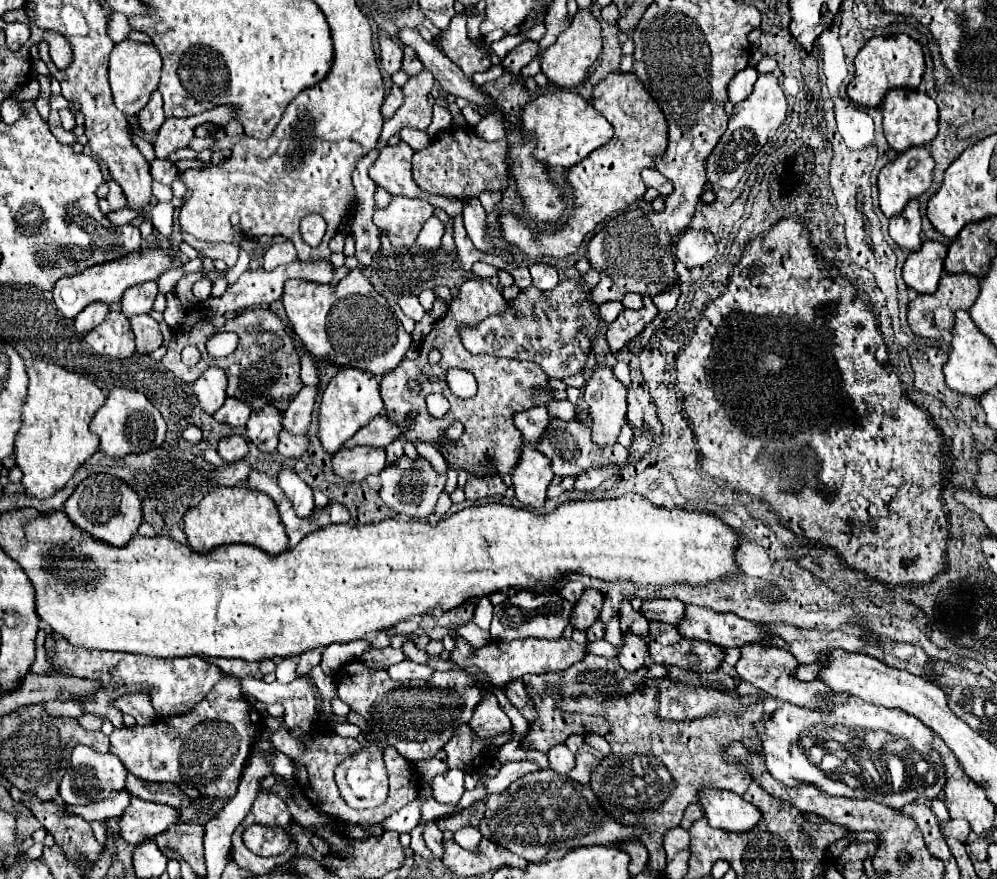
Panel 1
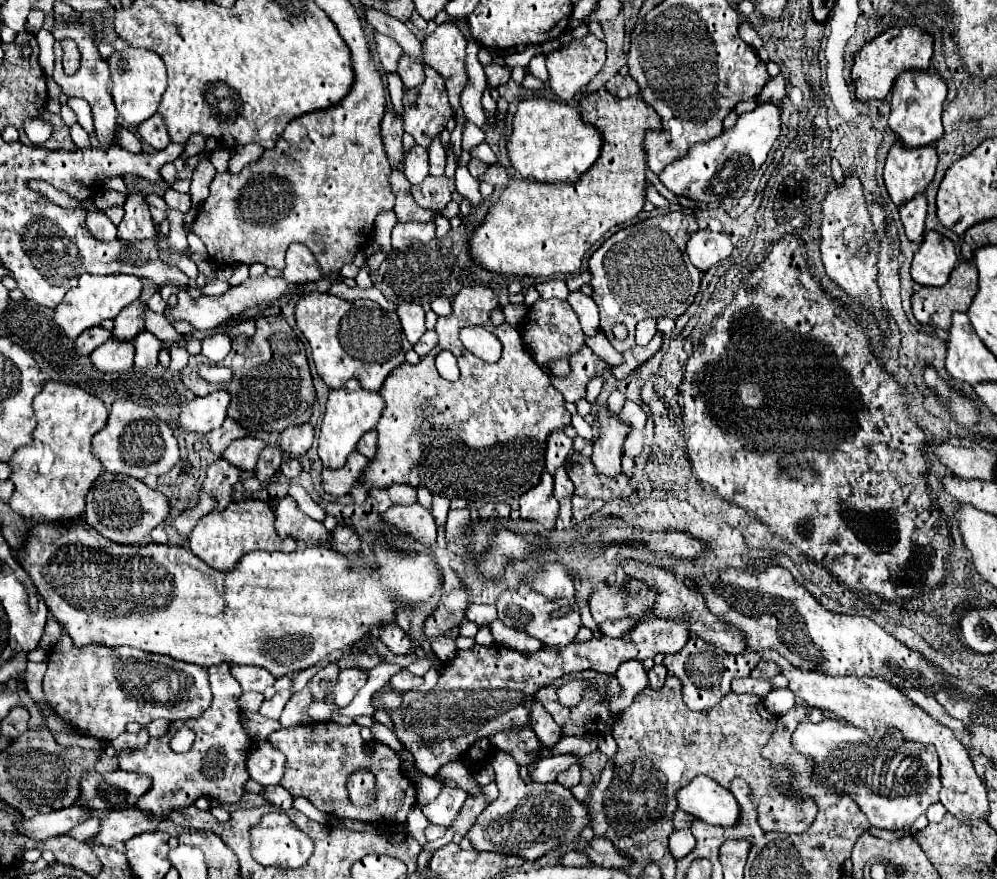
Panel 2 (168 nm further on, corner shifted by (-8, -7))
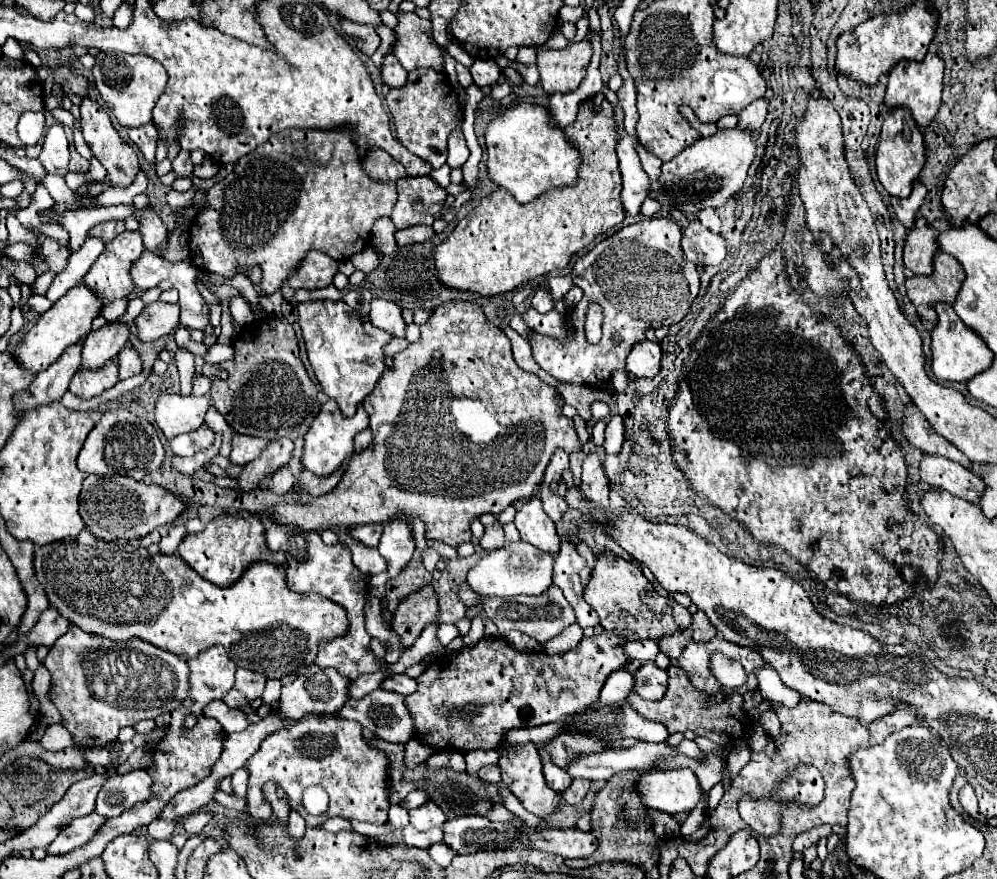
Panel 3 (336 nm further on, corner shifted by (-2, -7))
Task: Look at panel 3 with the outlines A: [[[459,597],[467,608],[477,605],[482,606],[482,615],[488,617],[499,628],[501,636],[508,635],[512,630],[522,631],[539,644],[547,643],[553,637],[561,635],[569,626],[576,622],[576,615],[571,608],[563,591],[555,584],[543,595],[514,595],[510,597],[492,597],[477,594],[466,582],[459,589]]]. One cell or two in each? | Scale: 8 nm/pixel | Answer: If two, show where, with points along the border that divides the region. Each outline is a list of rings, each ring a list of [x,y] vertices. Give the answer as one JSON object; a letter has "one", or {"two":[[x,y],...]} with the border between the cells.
{"A":"one"}

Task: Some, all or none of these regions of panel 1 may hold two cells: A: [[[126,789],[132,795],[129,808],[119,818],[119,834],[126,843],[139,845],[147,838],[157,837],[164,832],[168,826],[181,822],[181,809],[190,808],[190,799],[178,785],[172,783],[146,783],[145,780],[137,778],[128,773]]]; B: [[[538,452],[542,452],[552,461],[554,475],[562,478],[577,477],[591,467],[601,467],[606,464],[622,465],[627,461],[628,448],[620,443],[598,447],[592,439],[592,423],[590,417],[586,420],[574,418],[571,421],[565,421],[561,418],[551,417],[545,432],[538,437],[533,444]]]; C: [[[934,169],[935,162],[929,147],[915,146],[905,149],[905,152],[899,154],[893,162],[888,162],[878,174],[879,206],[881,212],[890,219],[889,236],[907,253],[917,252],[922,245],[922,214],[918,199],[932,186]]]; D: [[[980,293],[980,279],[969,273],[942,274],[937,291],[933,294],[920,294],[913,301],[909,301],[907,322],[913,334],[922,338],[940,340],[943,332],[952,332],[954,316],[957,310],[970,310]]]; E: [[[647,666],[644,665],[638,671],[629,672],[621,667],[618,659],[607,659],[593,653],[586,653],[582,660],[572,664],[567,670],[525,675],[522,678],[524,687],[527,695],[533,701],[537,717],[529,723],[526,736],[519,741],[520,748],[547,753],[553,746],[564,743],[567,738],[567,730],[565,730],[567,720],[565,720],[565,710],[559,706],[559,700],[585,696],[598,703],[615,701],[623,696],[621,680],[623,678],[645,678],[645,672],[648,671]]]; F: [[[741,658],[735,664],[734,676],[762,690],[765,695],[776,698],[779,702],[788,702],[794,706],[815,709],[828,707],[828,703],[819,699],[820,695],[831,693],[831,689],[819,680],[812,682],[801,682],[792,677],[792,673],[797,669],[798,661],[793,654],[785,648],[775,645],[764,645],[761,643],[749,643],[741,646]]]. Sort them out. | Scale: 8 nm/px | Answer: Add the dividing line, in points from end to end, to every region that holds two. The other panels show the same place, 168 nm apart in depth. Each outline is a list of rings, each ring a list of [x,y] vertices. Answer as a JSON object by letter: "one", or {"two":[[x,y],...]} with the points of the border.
{"A":{"two":[[132,797],[136,796],[148,801],[166,803],[180,809]]},"B":"one","C":{"two":[[917,199],[912,199],[899,215],[893,216],[890,219]]},"D":"one","E":"one","F":"one"}

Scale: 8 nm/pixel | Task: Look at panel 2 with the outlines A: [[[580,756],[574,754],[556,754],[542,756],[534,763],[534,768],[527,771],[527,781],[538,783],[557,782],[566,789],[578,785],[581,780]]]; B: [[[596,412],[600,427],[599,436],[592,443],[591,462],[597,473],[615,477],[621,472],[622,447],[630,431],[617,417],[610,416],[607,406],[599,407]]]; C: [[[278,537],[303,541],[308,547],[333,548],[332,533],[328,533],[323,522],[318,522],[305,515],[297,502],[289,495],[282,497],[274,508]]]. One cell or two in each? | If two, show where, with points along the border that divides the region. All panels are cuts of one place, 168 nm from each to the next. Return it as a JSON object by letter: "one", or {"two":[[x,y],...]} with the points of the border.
{"A":{"two":[[580,766],[578,764],[569,766],[556,777],[556,781]]},"B":"one","C":"one"}

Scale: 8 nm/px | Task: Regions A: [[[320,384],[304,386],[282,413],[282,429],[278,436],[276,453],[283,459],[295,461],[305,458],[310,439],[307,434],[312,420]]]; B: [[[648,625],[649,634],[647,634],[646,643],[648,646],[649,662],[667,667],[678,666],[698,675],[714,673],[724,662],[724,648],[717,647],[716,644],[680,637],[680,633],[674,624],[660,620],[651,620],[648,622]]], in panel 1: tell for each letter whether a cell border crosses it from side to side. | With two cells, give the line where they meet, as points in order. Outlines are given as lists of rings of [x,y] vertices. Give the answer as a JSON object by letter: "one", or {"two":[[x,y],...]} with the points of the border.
{"A":{"two":[[282,429],[285,428],[295,434],[306,433]]},"B":"one"}

